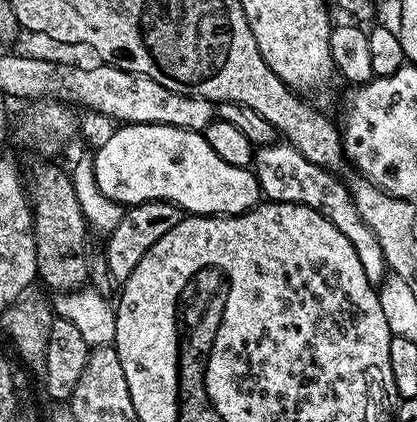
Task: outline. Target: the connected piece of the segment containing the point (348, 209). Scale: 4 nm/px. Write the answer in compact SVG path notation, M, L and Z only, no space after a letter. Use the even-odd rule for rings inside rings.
M287 142L257 147L254 152L254 171L256 180L260 183L261 193L268 200L310 206L310 210L322 214L322 218L338 226L338 230L342 230L342 234L350 238L350 246L358 250L358 258L362 262L362 270L366 270L366 278L370 278L370 282L377 286L384 283L386 265L382 246L378 244L378 238L374 236L370 226L366 226L358 214L349 185L343 184L336 177L339 175L335 171L319 168L314 162L307 160L294 145Z

